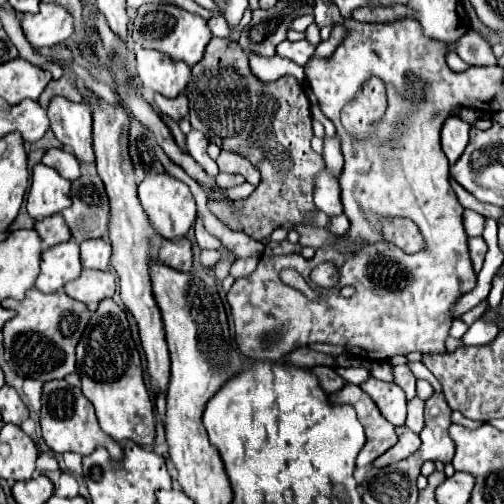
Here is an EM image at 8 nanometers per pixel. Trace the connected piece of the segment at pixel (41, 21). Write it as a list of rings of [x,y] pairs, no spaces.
[[[41,2],[37,14],[23,14],[21,28],[33,48],[51,48],[73,34],[73,16],[57,4]]]

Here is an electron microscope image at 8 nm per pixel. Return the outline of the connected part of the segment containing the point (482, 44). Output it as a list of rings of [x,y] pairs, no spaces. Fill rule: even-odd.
[[[469,30],[459,40],[455,52],[471,66],[493,66],[493,64],[497,64],[497,58],[495,58],[489,42],[479,32],[473,32],[473,30]]]

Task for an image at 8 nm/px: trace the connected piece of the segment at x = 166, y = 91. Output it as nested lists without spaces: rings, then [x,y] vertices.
[[[137,50],[137,74],[147,90],[159,92],[167,98],[181,94],[191,78],[191,68],[183,62],[173,62],[157,50]]]

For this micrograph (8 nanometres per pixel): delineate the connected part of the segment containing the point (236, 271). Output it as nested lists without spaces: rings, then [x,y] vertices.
[[[251,256],[251,258],[237,258],[235,264],[231,266],[231,276],[233,276],[233,278],[249,276],[249,274],[255,270],[257,262],[259,262],[259,258],[253,258],[253,256]]]

